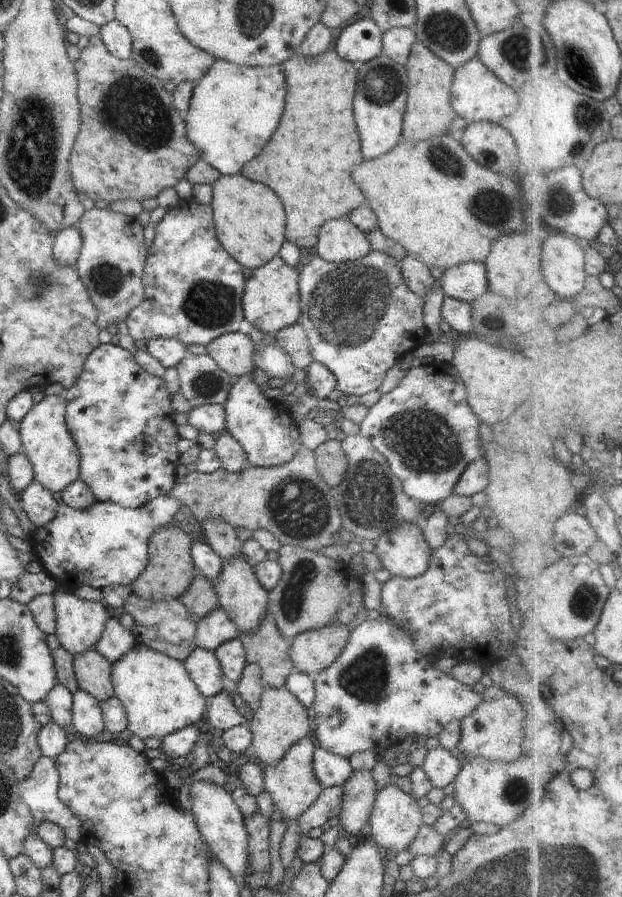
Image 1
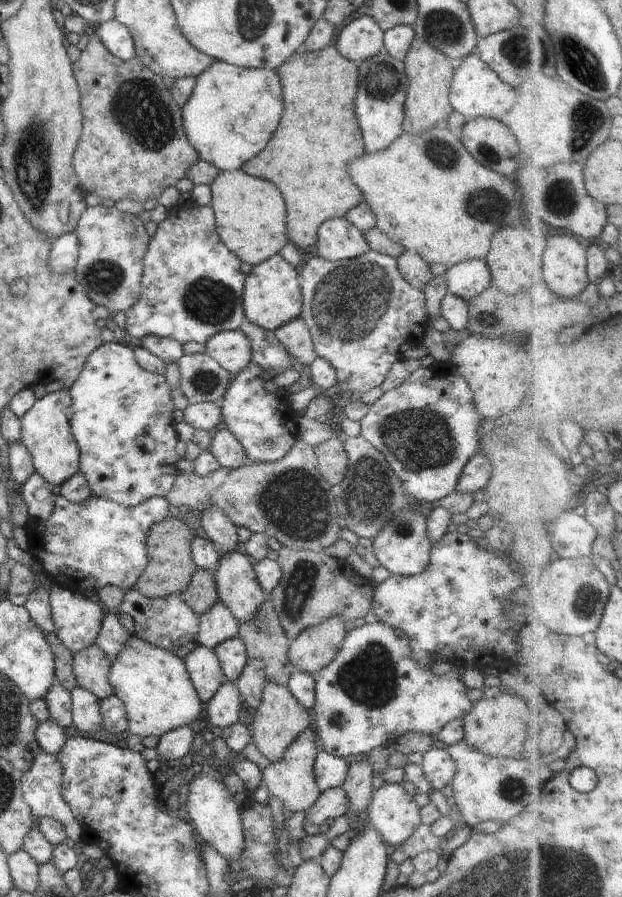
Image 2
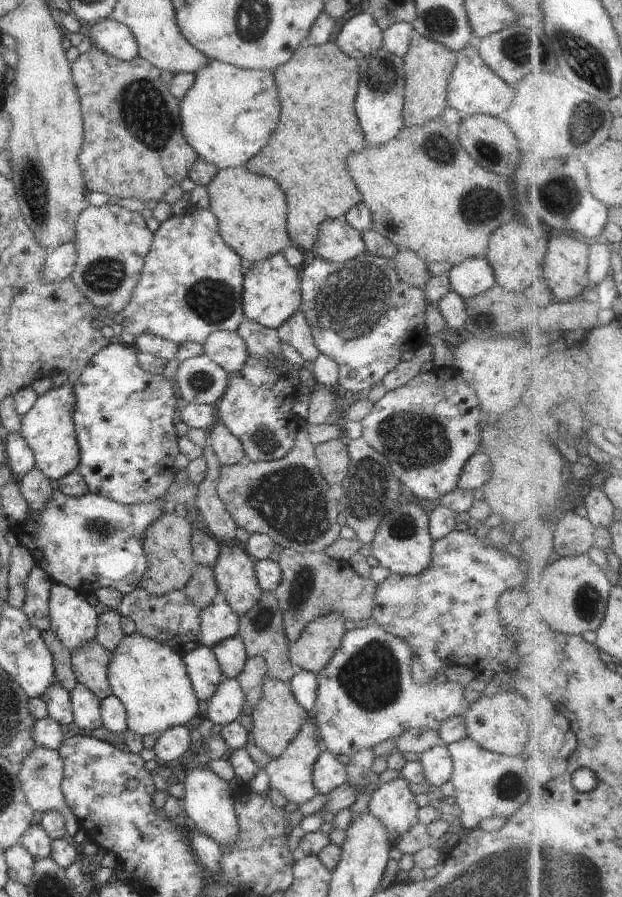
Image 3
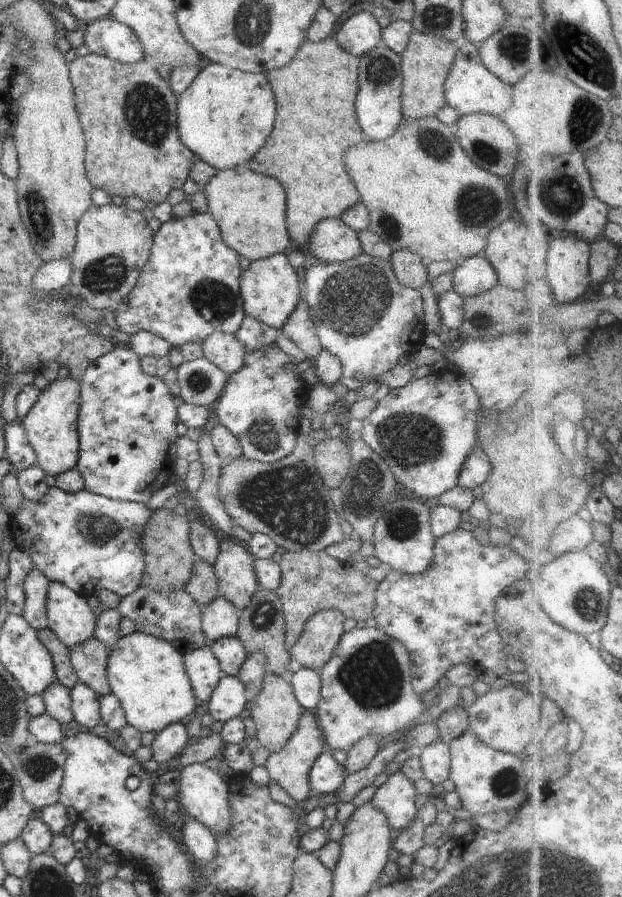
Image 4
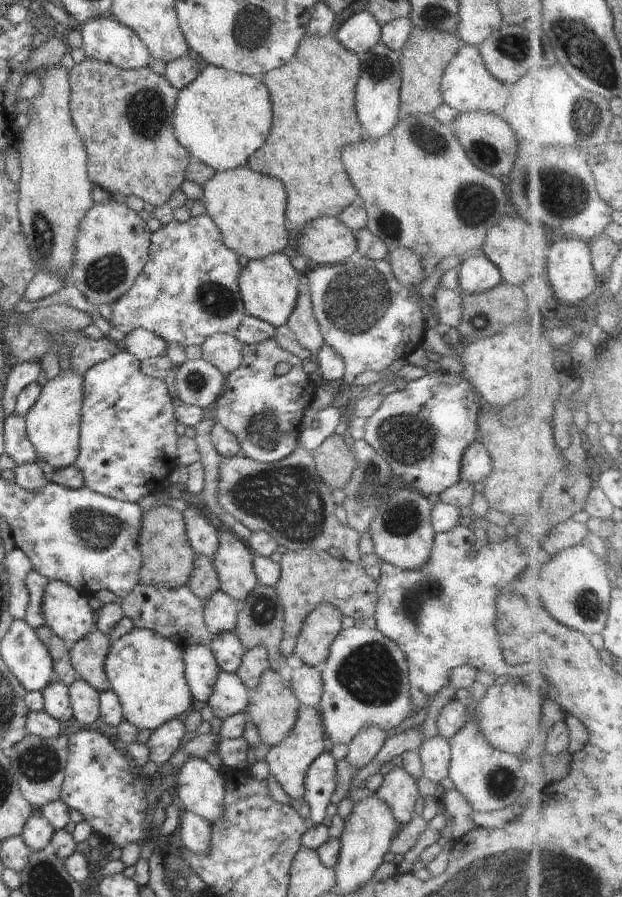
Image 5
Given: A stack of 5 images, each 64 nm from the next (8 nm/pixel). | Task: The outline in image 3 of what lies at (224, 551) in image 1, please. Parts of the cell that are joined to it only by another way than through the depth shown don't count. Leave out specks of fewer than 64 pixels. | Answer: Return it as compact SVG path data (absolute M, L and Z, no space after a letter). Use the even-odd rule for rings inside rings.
M208 444L202 450L202 457L206 459L207 473L204 480L197 486L195 507L202 512L205 528L220 544L236 543L237 526L228 514L218 494L216 494L216 480L220 476L220 462Z

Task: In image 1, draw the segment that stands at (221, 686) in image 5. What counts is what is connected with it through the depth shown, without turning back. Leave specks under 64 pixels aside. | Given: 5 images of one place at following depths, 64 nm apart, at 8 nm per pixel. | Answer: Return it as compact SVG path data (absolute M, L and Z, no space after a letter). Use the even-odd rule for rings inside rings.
M226 690L208 700L204 719L208 729L224 731L247 722L232 704L232 698Z

